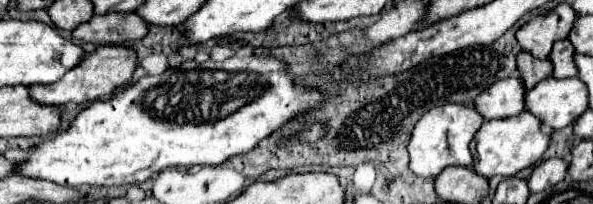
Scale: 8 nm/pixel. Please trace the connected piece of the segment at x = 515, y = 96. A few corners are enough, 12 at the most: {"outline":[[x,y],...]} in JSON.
{"outline":[[509,77],[481,91],[473,107],[483,119],[523,111],[525,89]]}

